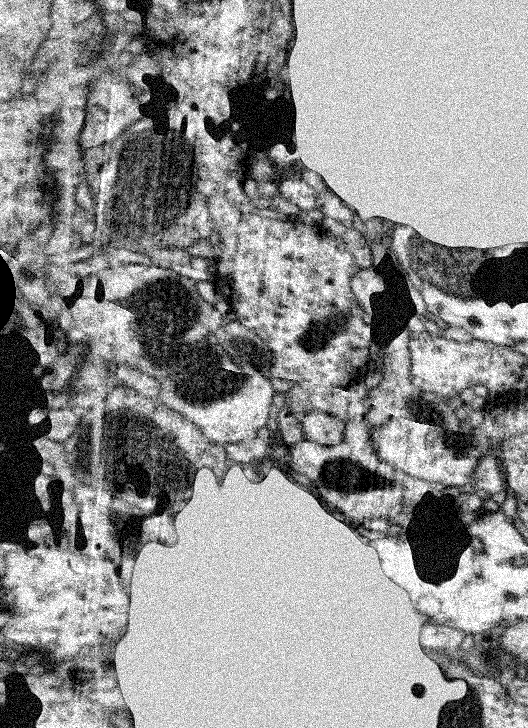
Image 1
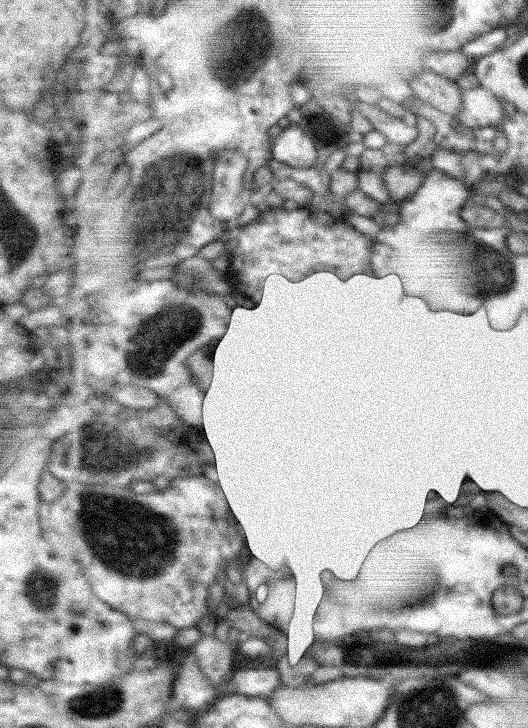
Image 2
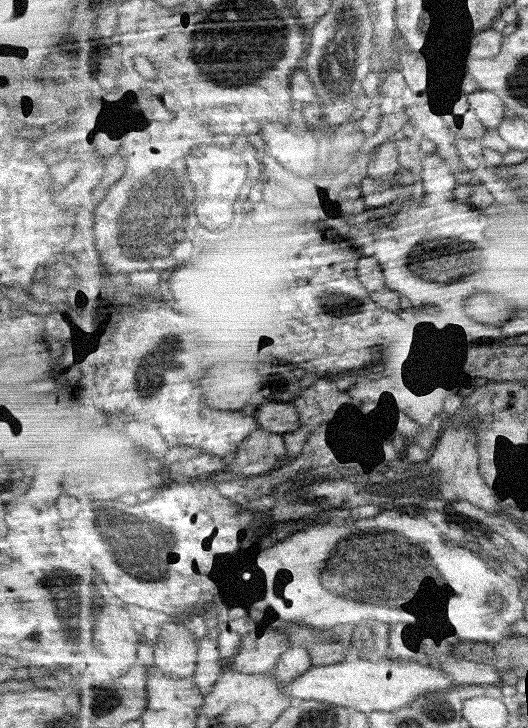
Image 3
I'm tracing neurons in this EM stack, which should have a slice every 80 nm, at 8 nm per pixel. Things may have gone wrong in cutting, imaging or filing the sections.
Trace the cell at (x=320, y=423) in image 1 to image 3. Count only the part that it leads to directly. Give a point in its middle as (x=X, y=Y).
(x=280, y=417)

